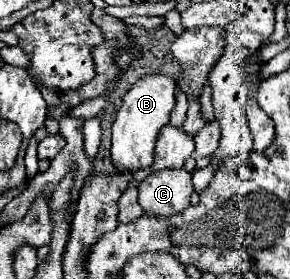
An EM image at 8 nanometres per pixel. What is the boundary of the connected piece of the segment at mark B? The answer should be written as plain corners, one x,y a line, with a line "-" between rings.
150,74
140,78
122,98
122,106
112,124
112,164
116,170
136,172
152,166
154,144
160,130
170,120
170,110
176,104
176,80
162,74

